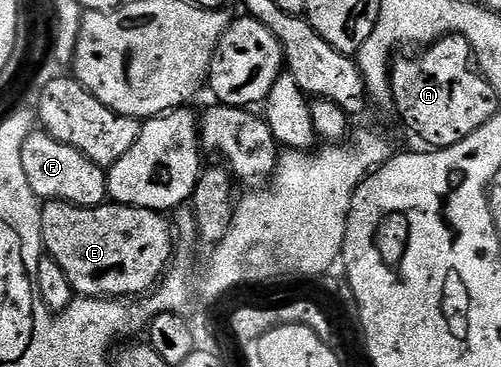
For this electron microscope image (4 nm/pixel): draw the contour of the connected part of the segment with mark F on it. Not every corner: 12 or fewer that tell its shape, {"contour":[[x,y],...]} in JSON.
{"contour":[[34,128],[23,173],[38,200],[104,206],[109,180],[83,152]]}

